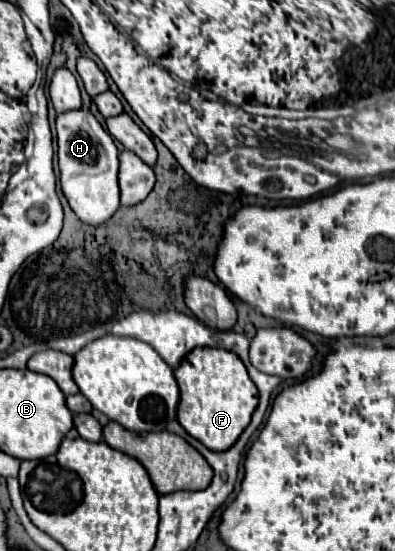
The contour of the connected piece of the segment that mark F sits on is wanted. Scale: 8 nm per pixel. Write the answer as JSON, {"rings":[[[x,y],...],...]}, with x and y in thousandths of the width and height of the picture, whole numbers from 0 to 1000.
{"rings":[[[504,630],[463,648],[458,666],[443,670],[443,688],[458,713],[448,739],[458,775],[534,819],[575,819],[630,771],[651,739],[651,702],[630,688],[615,655],[590,637]]]}

